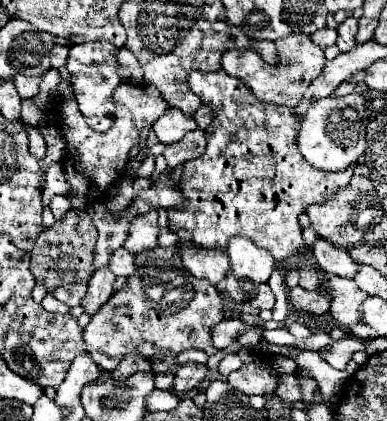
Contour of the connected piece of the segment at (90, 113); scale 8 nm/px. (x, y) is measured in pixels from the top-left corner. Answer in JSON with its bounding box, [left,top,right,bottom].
[68,41,122,131]

